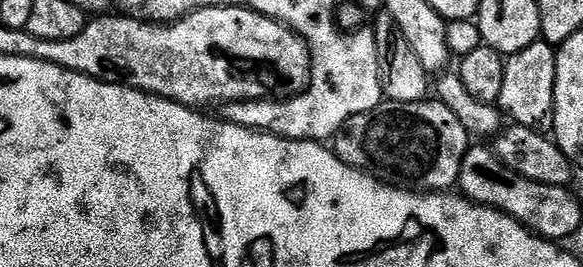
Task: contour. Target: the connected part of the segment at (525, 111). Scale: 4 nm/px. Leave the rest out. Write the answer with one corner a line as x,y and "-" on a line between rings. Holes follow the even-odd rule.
539,39
532,46
520,50
506,60
504,90
500,90
497,107
515,125
523,128
541,129
554,119
554,87
556,86
556,62
558,54
555,45
-
510,115
510,116
509,116

